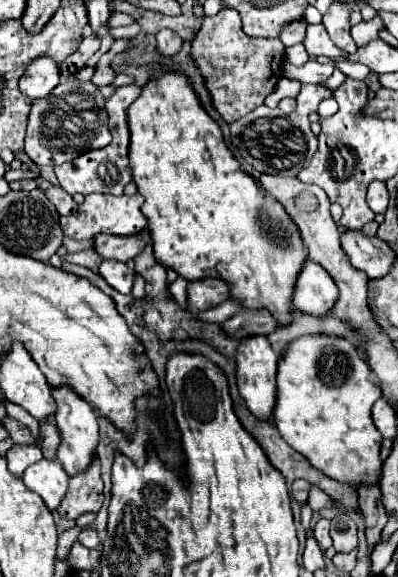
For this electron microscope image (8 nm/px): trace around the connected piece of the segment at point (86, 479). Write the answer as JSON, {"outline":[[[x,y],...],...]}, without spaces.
{"outline":[[[94,459],[86,473],[70,479],[68,491],[58,505],[62,519],[78,519],[84,513],[98,513],[102,507],[102,479],[100,479],[100,461]]]}

